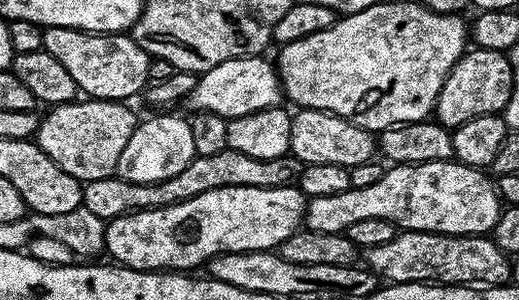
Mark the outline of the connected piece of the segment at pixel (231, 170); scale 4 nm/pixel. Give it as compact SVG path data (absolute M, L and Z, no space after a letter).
M226 148L221 154L196 156L173 178L165 178L161 182L129 182L118 174L109 178L88 180L83 184L82 207L97 214L104 222L124 216L130 212L140 212L150 208L173 206L177 202L185 202L189 198L197 198L197 194L205 194L205 190L217 190L225 186L261 186L262 188L286 188L298 181L303 170L303 163L290 154L281 158L249 158L249 154L241 154L241 150Z

